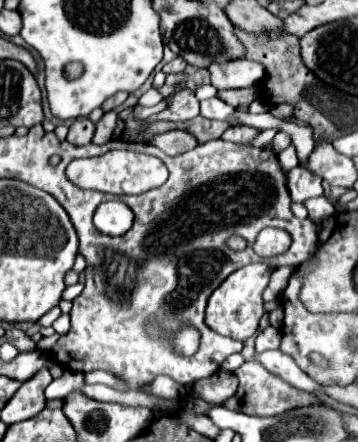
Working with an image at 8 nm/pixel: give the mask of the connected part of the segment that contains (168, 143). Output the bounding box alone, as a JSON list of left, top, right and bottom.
[148,130,196,156]

